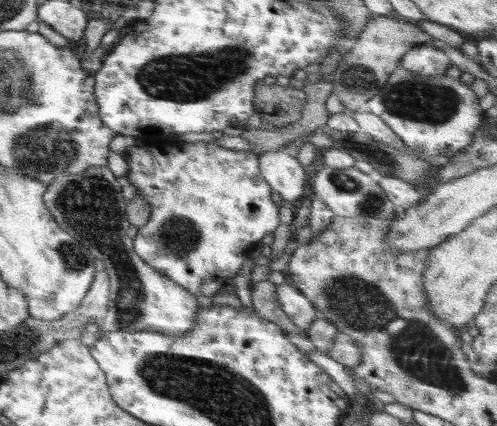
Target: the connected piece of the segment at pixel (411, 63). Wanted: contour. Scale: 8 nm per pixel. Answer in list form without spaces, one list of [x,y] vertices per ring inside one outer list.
[[[418,46],[414,50],[408,50],[401,58],[402,68],[416,72],[426,78],[446,75],[446,70],[450,68],[451,62],[448,56],[432,46]]]

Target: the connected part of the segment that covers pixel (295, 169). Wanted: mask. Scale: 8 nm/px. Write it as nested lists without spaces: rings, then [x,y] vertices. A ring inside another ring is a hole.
[[[272,150],[258,156],[260,176],[273,191],[278,192],[284,202],[299,203],[302,200],[306,174],[297,157],[284,150]]]

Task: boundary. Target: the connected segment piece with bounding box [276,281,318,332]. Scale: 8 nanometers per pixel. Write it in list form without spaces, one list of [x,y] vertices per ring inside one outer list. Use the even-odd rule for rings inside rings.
[[[289,281],[278,284],[276,297],[286,316],[294,322],[294,326],[308,332],[308,326],[318,317],[312,301],[304,296]]]

